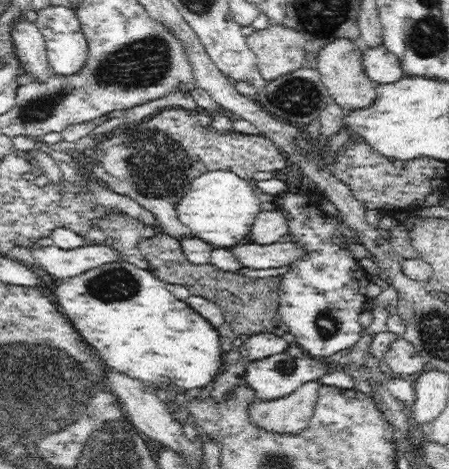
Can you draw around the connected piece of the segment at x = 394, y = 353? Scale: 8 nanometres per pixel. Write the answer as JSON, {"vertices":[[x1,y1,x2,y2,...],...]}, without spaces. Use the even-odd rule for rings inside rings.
{"vertices":[[406,338,392,340,383,361,398,376,422,373,425,367,420,352]]}

